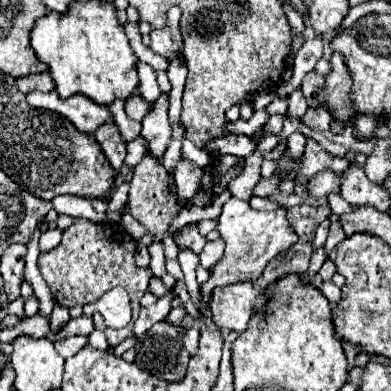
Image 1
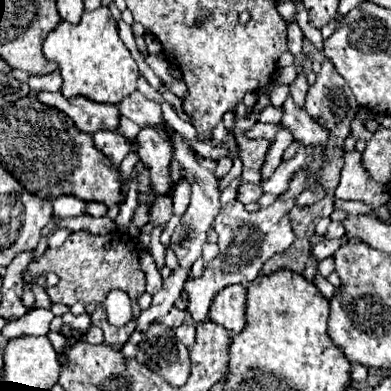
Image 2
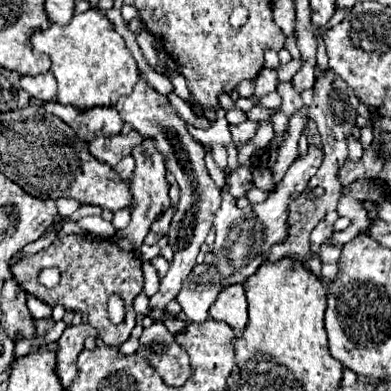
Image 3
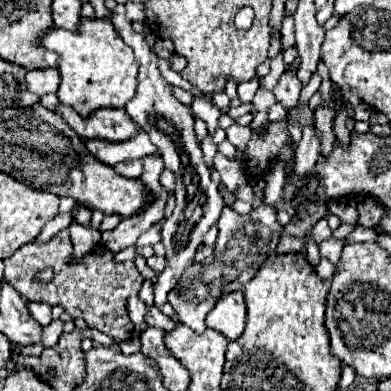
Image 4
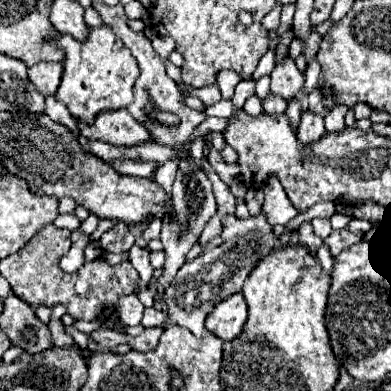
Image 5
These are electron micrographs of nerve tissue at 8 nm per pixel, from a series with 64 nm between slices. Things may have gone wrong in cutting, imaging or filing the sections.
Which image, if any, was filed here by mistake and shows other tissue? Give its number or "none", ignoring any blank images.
none

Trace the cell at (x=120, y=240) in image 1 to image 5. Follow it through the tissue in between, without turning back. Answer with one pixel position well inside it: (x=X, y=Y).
(x=33, y=272)

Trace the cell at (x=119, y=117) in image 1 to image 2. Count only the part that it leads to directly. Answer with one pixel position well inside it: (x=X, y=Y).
(x=129, y=129)

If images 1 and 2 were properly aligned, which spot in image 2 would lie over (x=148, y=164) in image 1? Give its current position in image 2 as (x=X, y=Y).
(x=151, y=164)

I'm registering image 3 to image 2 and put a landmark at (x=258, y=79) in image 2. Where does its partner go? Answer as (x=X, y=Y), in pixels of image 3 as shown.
(x=256, y=75)

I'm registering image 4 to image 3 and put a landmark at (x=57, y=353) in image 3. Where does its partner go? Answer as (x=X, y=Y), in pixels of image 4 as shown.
(x=54, y=352)

